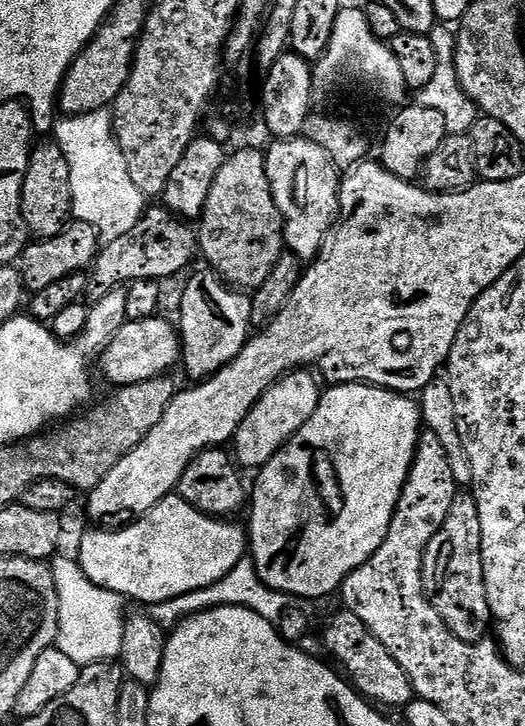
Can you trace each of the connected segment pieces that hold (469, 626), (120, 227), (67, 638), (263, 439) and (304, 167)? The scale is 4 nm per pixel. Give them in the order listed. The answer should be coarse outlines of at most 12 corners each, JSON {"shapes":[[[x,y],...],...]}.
{"shapes":[[[457,491],[422,562],[424,594],[462,642],[493,623],[482,522]],[[108,108],[55,121],[72,216],[104,244],[134,230],[146,197]],[[79,559],[51,561],[55,647],[81,666],[115,661],[125,597]],[[311,371],[262,394],[234,437],[241,469],[263,468],[314,414]],[[276,140],[264,157],[302,262],[324,249],[341,173],[314,142]]]}

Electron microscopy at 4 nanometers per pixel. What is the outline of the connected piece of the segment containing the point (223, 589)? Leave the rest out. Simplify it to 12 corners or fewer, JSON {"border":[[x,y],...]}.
{"border":[[245,558],[226,578],[155,605],[165,630],[218,606],[279,621],[290,603]]}

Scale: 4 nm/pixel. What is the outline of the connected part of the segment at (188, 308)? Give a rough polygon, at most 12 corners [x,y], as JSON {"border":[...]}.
{"border":[[215,272],[180,296],[182,368],[207,380],[244,349],[251,299]]}

